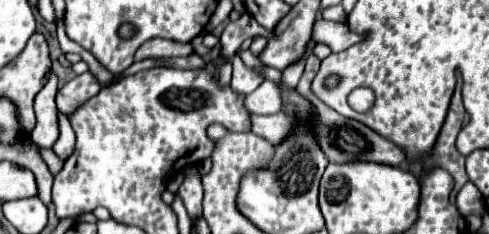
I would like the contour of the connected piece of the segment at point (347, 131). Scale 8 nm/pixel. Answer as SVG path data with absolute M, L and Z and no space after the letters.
M309 55L309 57L307 57L305 71L303 71L303 77L301 77L301 81L299 81L297 91L299 91L301 95L305 95L307 99L311 99L311 101L317 105L317 109L319 109L319 115L317 115L317 119L315 119L315 133L317 133L319 145L321 145L321 149L325 151L327 159L333 161L333 163L375 161L375 163L385 163L385 165L395 165L395 167L399 167L401 163L405 163L405 151L403 151L401 147L395 147L395 143L391 143L389 139L383 139L379 133L375 133L375 131L369 129L367 125L339 115L335 109L327 107L321 99L315 97L315 93L311 91L311 81L313 81L315 73L319 71L319 63L321 63L321 61L319 61L315 55Z

